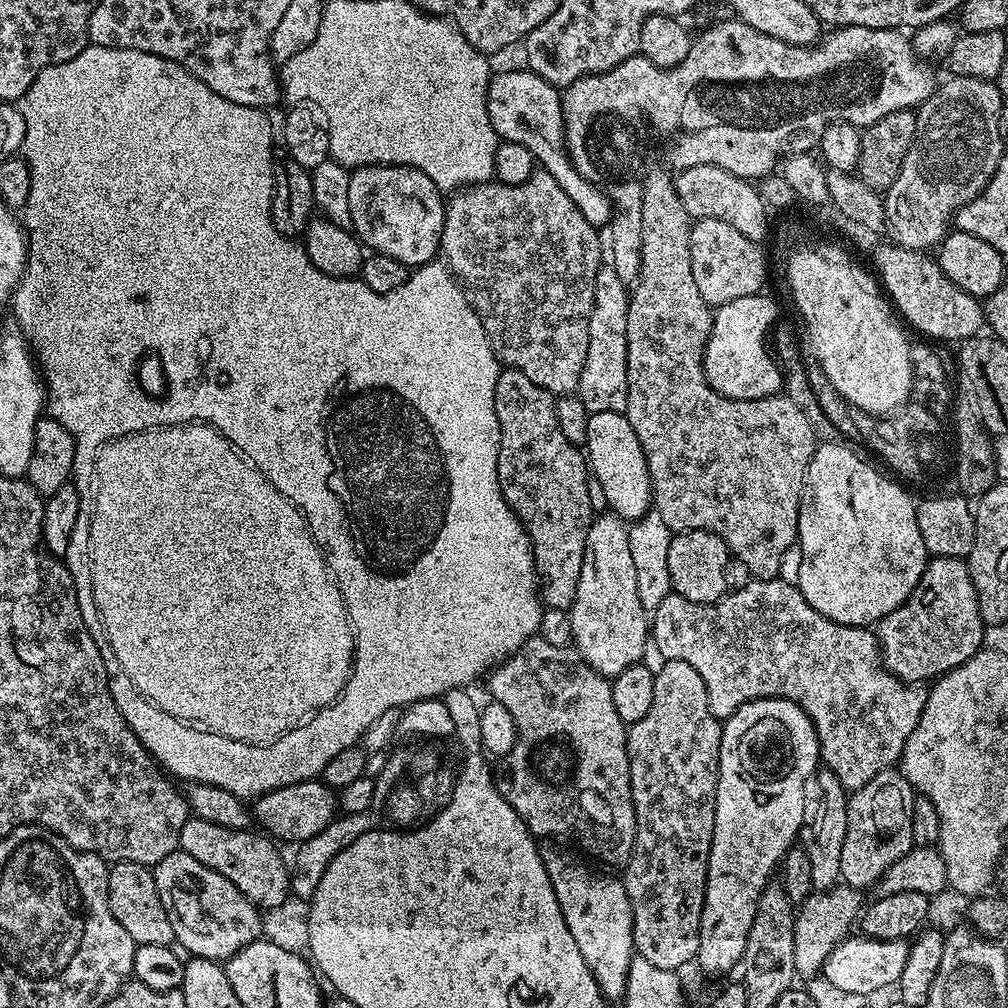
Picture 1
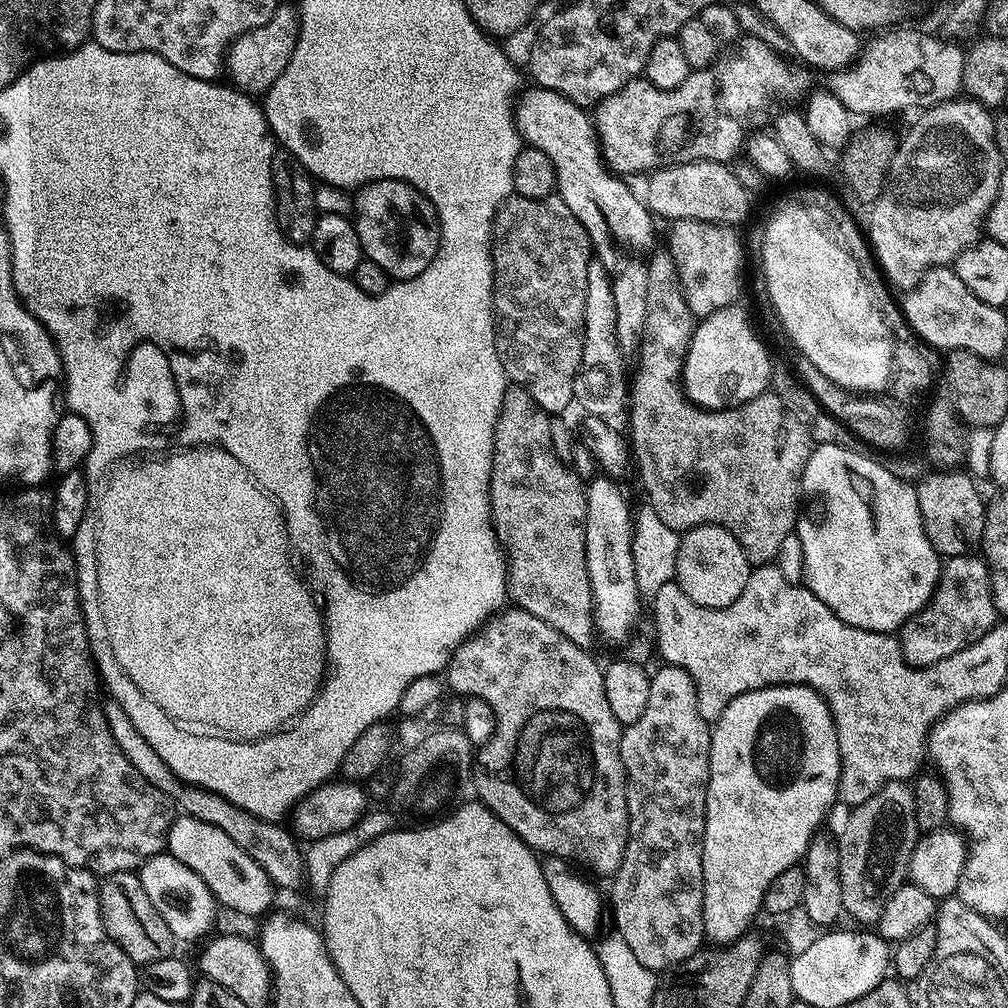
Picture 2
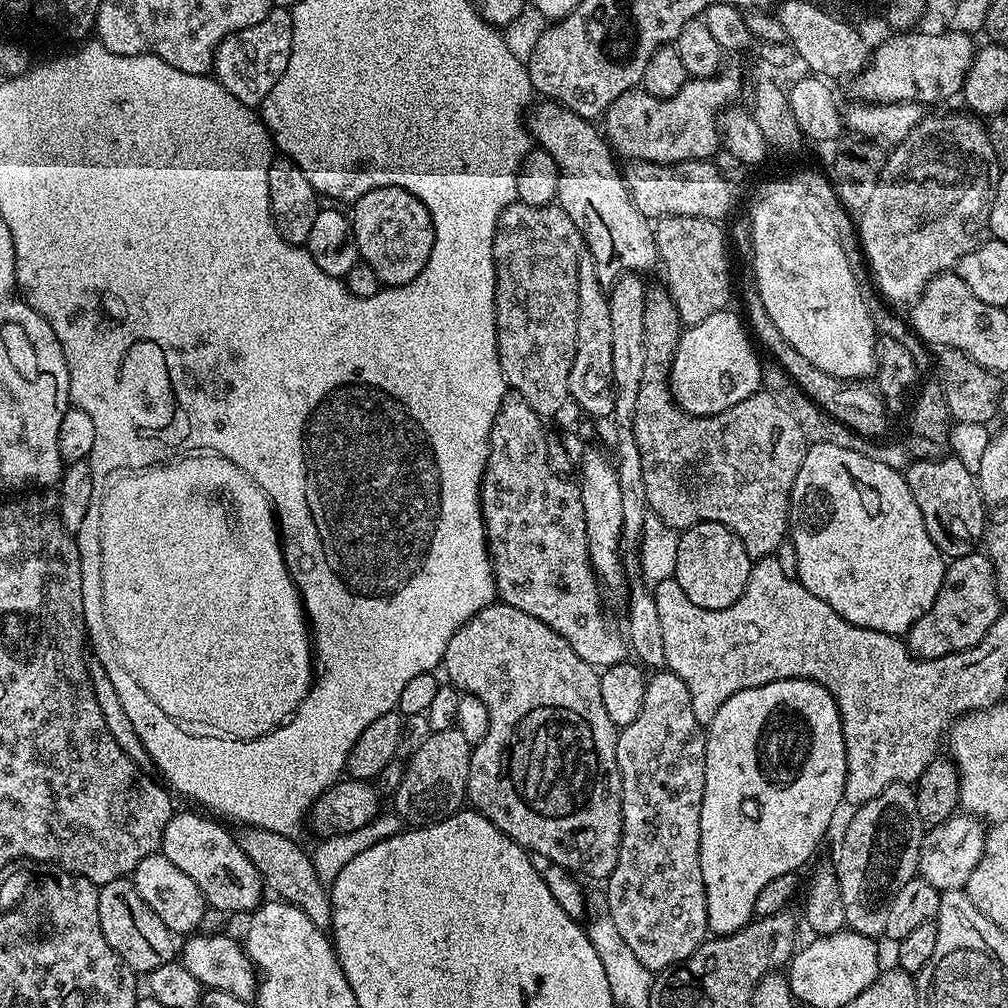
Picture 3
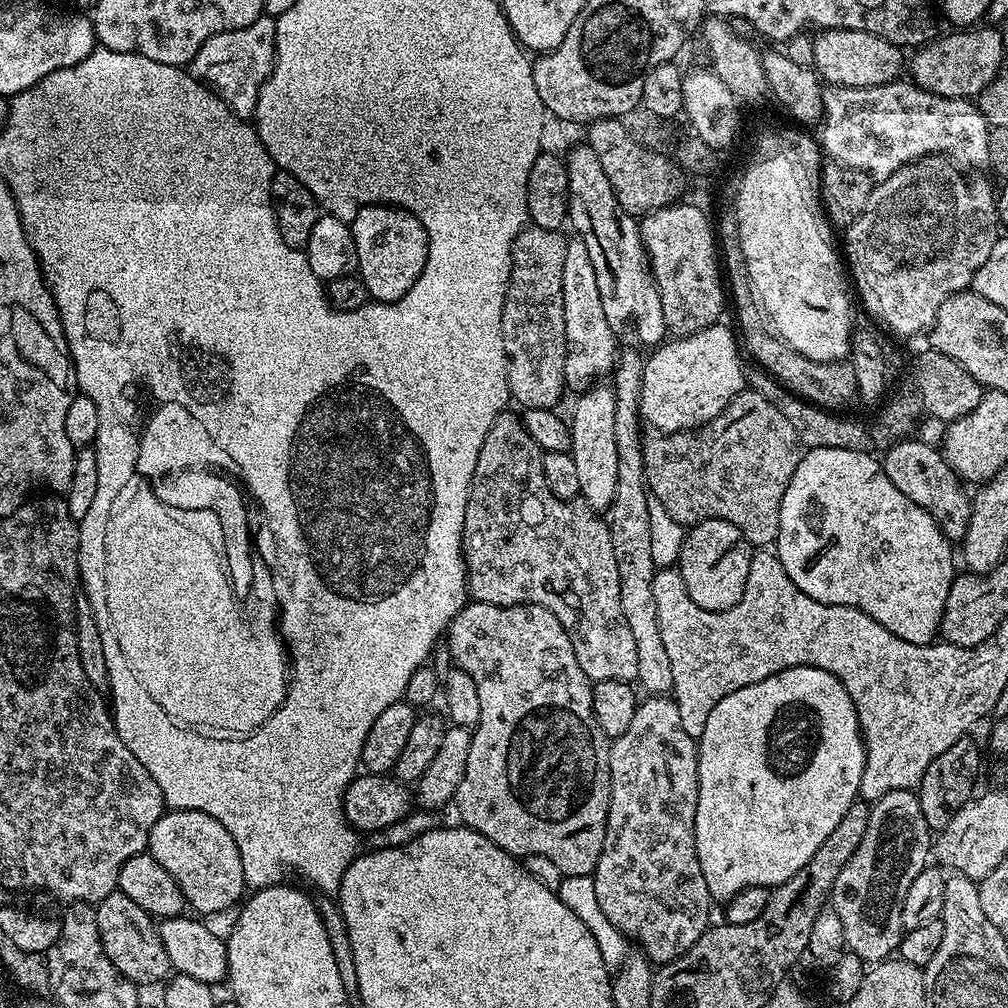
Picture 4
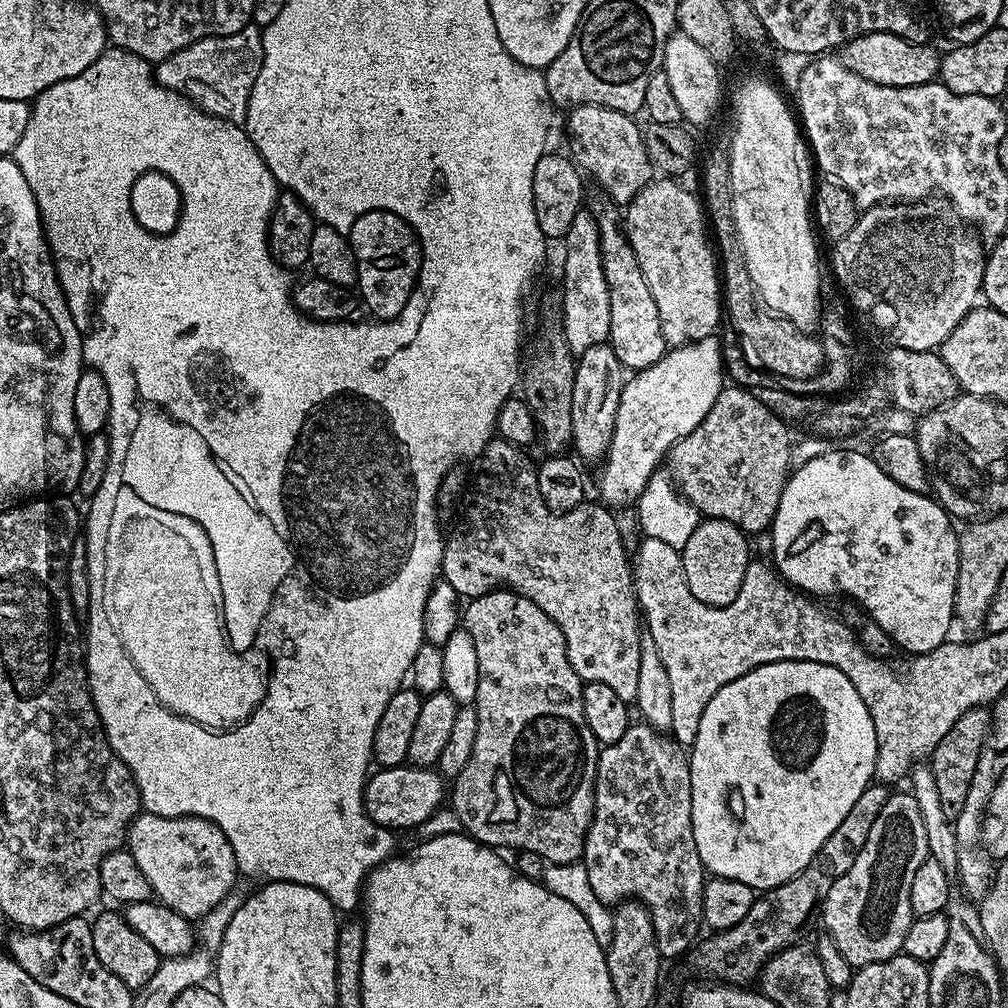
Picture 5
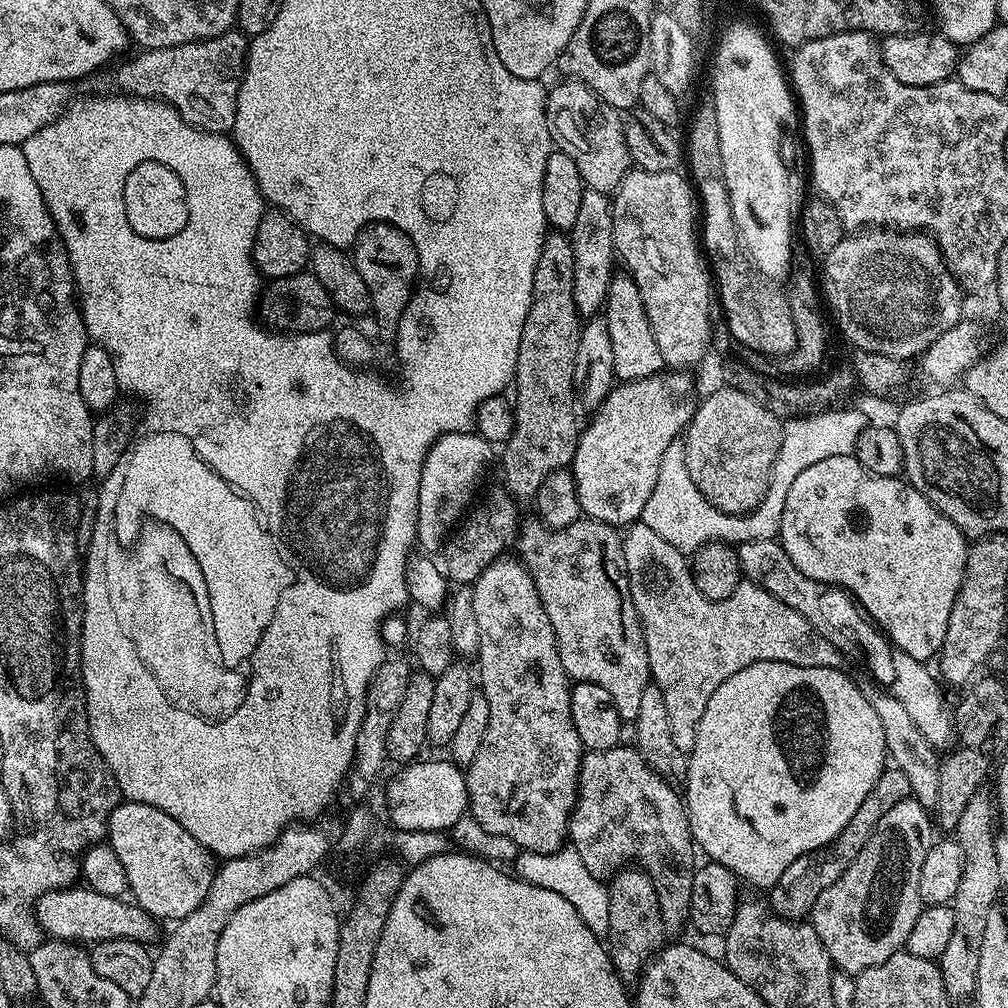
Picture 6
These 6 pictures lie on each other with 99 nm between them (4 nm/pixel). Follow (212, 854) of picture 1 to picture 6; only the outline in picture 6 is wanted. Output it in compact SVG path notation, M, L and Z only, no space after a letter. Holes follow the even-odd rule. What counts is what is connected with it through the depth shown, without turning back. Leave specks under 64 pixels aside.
M121 802L108 819L106 843L118 854L122 870L126 870L131 899L157 921L175 922L202 906L217 865L208 848L194 834L182 830L170 814L142 802Z

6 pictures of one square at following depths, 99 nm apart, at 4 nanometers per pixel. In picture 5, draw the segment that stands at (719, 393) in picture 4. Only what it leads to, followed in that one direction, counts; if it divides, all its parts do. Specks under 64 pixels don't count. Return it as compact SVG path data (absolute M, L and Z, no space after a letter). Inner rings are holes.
M715 335L702 338L693 344L684 344L680 348L669 347L662 359L654 366L642 369L641 372L629 375L624 382L622 398L618 402L618 414L614 418L614 438L610 438L608 452L602 457L600 468L600 496L609 509L624 508L635 505L639 500L650 474L665 463L668 451L675 446L706 414L725 387L724 356L720 353L720 344Z

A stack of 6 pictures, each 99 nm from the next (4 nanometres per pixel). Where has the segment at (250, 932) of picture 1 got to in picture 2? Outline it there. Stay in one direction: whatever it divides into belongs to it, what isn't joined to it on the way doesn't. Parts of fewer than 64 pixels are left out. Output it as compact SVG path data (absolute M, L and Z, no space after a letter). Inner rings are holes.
M166 850L140 865L138 875L142 890L146 890L150 902L154 902L154 910L158 910L162 918L166 918L166 926L170 926L177 941L203 941L217 927L218 903L214 894L208 889L206 882L202 882L202 878L198 878L194 870L190 870L190 866L182 866L182 862L178 862L178 858L174 858Z

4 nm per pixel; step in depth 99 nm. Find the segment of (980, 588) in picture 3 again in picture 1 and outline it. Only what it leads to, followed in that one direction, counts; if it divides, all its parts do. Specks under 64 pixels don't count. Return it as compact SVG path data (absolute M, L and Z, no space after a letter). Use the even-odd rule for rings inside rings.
M931 557L910 598L898 610L890 610L890 614L876 621L874 631L880 643L881 665L899 680L932 682L962 666L980 651L986 633L967 563L958 558Z

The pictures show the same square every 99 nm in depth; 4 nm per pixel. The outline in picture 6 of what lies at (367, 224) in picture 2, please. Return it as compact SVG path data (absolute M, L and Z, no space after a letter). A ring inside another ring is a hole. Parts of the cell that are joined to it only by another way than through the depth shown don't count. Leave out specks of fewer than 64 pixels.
M368 224L358 234L350 255L356 261L358 274L362 274L362 282L366 282L366 290L372 299L370 312L376 315L377 326L388 334L395 333L418 283L420 256L414 242L392 224Z

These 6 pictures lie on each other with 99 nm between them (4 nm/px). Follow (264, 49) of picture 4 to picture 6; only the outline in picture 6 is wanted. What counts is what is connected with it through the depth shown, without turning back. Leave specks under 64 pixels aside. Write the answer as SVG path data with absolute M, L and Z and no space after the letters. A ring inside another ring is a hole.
M229 30L194 44L149 48L141 51L136 61L128 60L117 70L117 89L125 96L168 104L187 124L203 132L231 133L249 43L243 32Z

